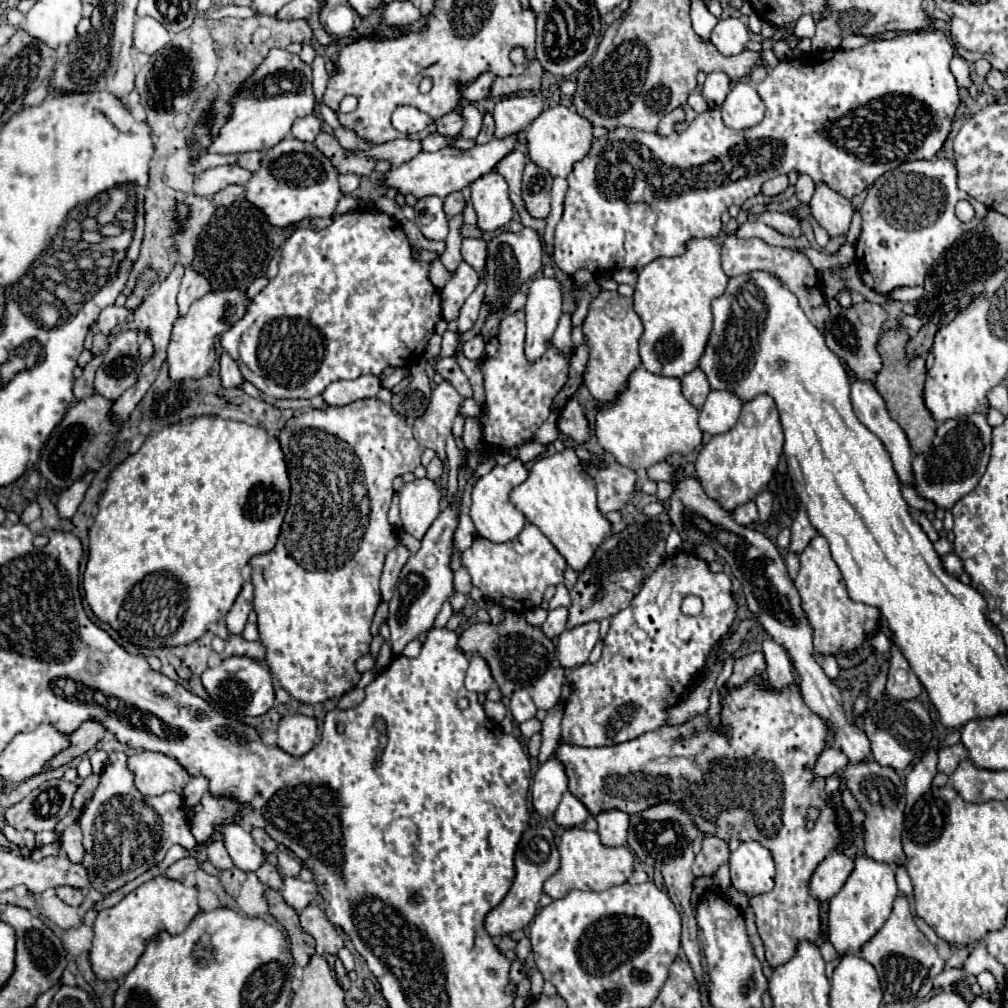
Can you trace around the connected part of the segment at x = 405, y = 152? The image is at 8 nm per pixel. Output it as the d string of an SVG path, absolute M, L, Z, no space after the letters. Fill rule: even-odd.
M398 138L398 140L386 142L386 144L374 146L372 150L366 150L366 152L360 152L360 150L354 150L354 152L368 154L376 160L388 160L388 162L392 162L392 166L402 166L420 152L420 142L412 140L412 138Z

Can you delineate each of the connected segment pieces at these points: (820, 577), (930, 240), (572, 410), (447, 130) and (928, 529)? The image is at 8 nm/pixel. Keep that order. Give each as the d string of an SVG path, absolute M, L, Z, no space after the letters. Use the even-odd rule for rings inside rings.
M816 536L800 554L800 572L794 582L798 582L798 592L802 594L802 608L810 622L814 622L814 650L818 654L836 654L838 650L852 652L876 630L880 618L878 608L850 600L844 578L822 536Z
M950 160L904 162L896 170L882 174L870 188L860 208L862 234L856 242L856 262L864 284L880 294L890 294L900 286L922 286L926 270L950 248L956 238L978 226L988 208L958 188L956 166ZM958 200L968 200L976 216L968 224L954 216Z
M576 398L568 400L566 408L560 414L558 420L558 428L562 434L566 434L568 438L572 438L578 444L584 444L590 440L590 428L588 428L588 420L584 416L582 406L578 404Z
M454 110L438 120L438 132L444 136L458 136L462 130L462 116Z
M910 508L910 514L914 516L914 520L916 520L916 522L922 526L924 532L928 534L928 538L930 538L932 542L936 542L936 540L938 540L938 532L936 532L933 525L930 524L930 520L926 518L926 514L922 514L922 512L918 512L918 510L912 510L912 508Z

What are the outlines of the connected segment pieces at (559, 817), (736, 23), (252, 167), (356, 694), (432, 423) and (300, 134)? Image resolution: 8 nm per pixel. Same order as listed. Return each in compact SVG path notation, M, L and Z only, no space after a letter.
M566 792L562 796L562 802L560 802L558 810L554 812L556 824L560 824L564 828L582 826L588 820L588 816L590 816L590 812L586 810L586 806L576 796L572 796L570 792Z
M724 18L714 26L710 40L724 56L734 56L746 48L750 31L738 18Z
M256 150L256 152L246 152L246 154L240 154L238 164L240 164L242 168L248 168L250 172L256 172L256 170L260 168L262 156L264 156L264 152L260 152L260 150Z
M354 688L354 690L346 692L346 694L340 698L338 708L342 708L342 710L356 708L358 704L362 704L362 700L364 700L364 690L362 690L362 688Z
M442 382L434 388L426 412L414 422L414 438L418 444L432 448L442 462L446 462L444 440L452 430L460 402L462 396L448 382Z
M310 114L306 118L298 118L298 122L294 122L292 126L292 136L296 140L302 140L302 142L314 142L316 134L322 130L322 122L318 116Z

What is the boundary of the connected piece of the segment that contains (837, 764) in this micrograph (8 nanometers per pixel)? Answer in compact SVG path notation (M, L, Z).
M830 746L830 748L826 748L826 750L820 754L818 766L816 766L814 772L816 772L818 776L830 776L830 774L834 774L834 772L840 772L840 770L846 768L846 766L848 766L846 754L842 754L840 748Z

